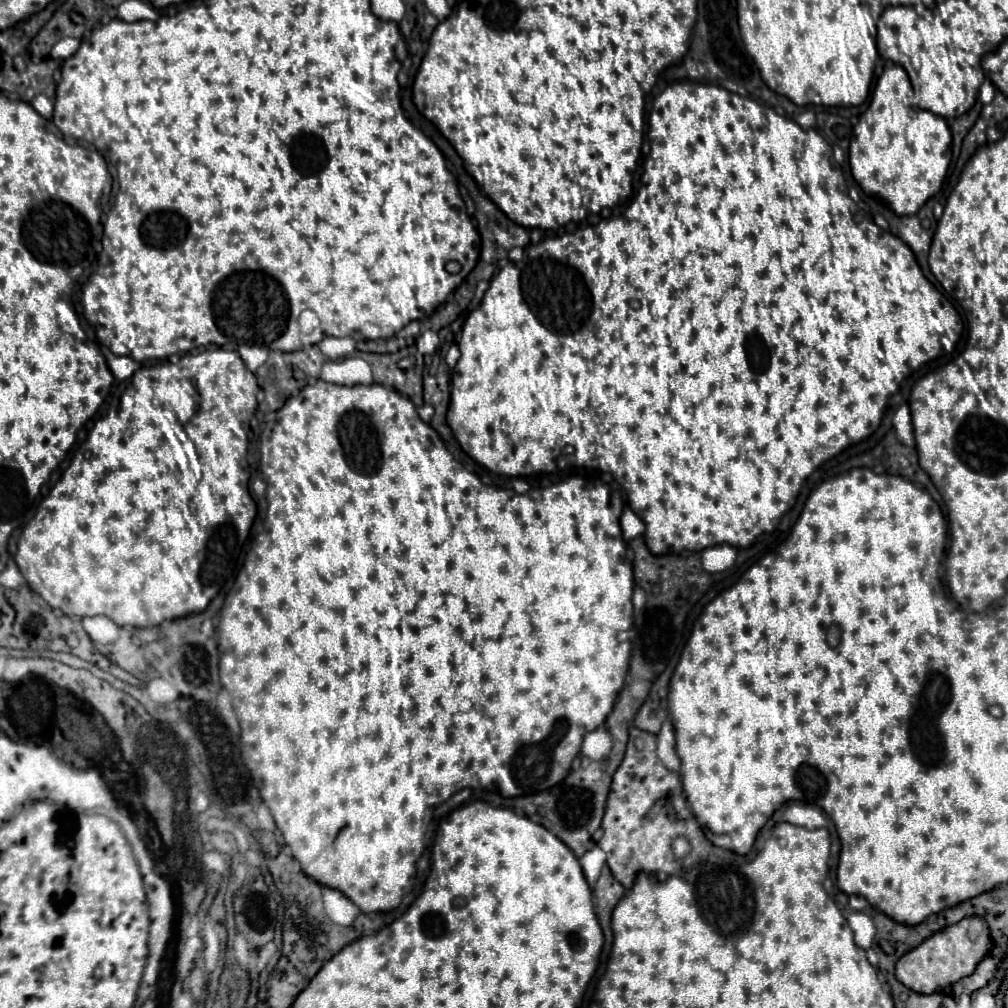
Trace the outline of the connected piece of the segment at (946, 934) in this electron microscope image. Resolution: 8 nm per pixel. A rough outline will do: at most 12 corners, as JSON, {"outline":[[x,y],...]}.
{"outline":[[982,917],[934,933],[896,963],[920,995],[950,995],[988,955]]}

